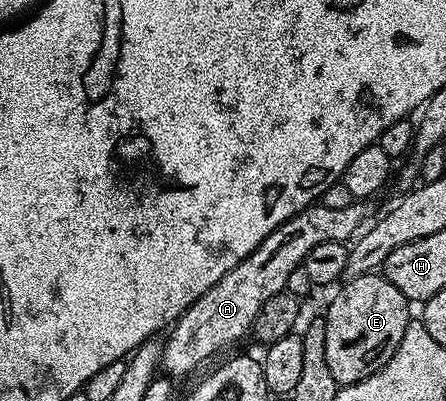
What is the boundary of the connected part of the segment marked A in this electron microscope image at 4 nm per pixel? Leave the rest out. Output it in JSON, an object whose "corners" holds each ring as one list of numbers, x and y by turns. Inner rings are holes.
{"corners":[[316,203,308,205,306,209,277,226,244,261,237,263,237,267,233,267,229,275,209,287,209,291,205,291,205,295,201,295,201,299,192,303,178,321,170,326,166,334,167,341,162,342,162,368,172,378,178,379,193,372,198,365,205,364,226,345,248,336,251,333,251,324,257,319,257,311,261,311,265,299,273,299,273,295,286,290,289,271,300,268,309,251,317,247,317,243,347,243,360,232,364,224,362,221,367,217,367,209,363,205,366,204,353,203,349,207,334,209]]}

